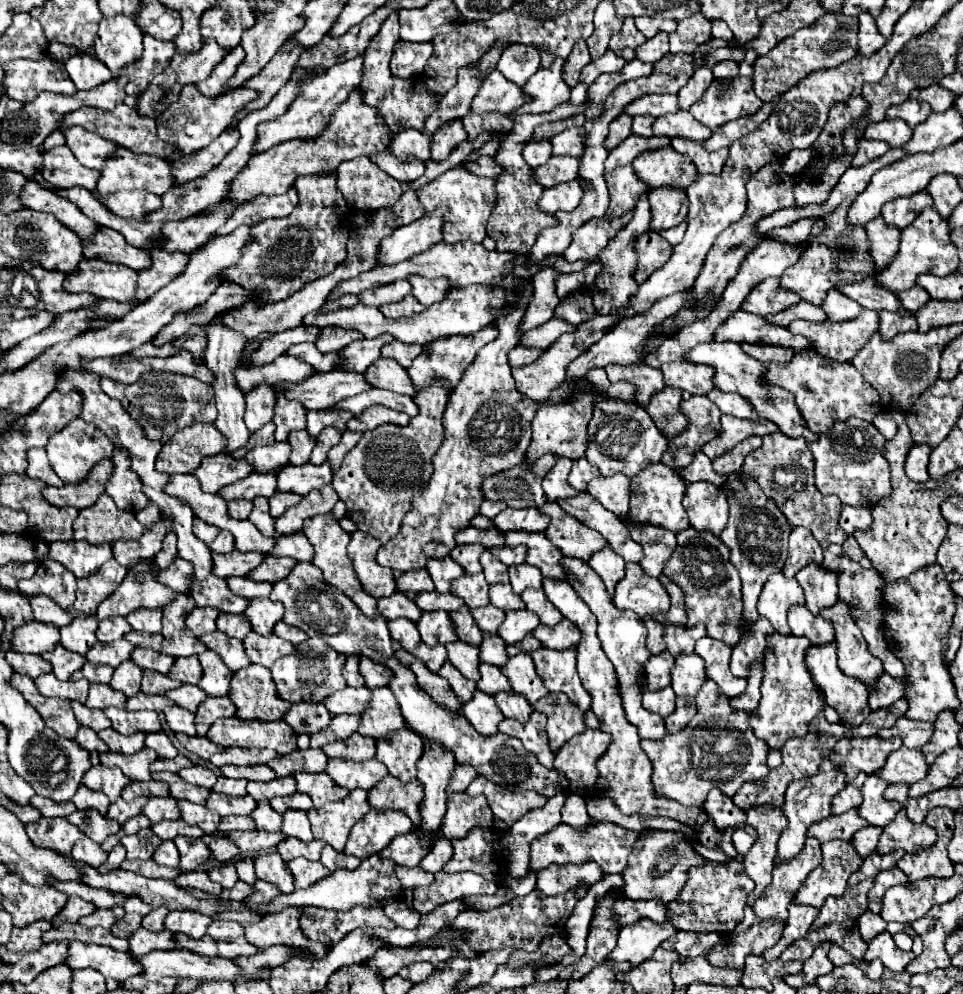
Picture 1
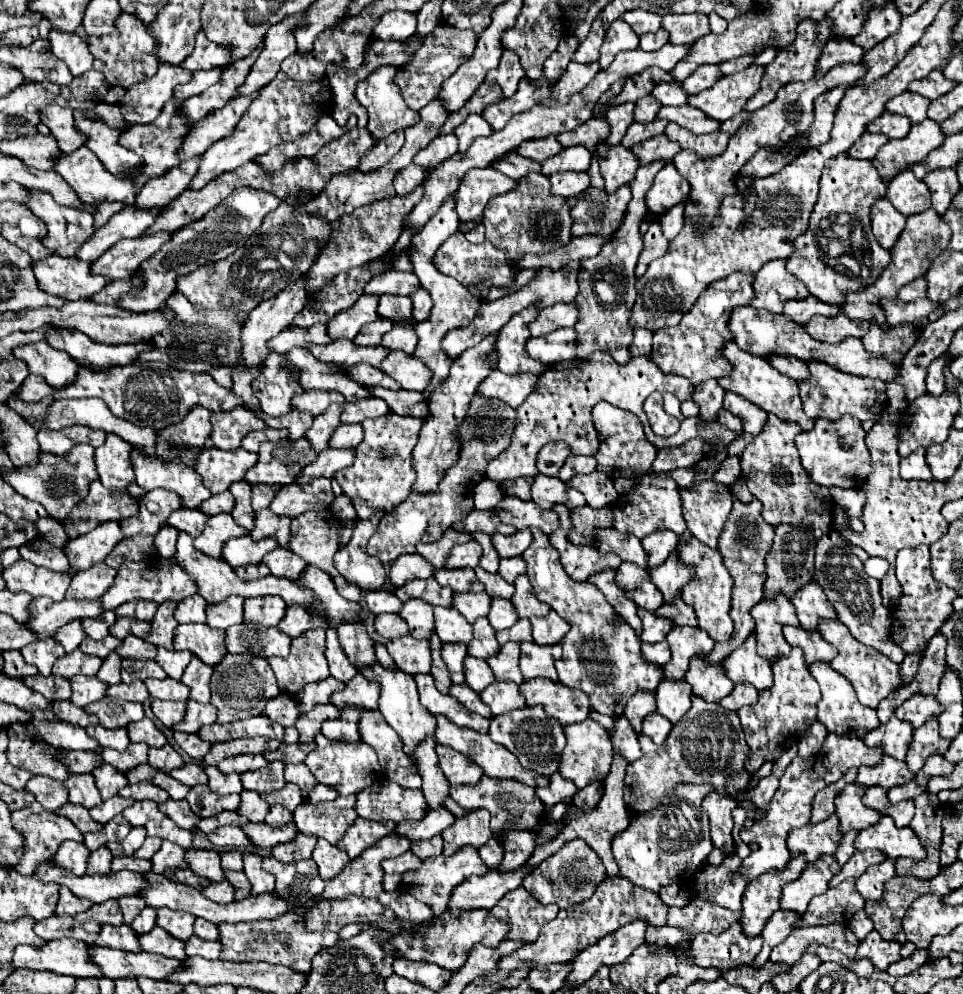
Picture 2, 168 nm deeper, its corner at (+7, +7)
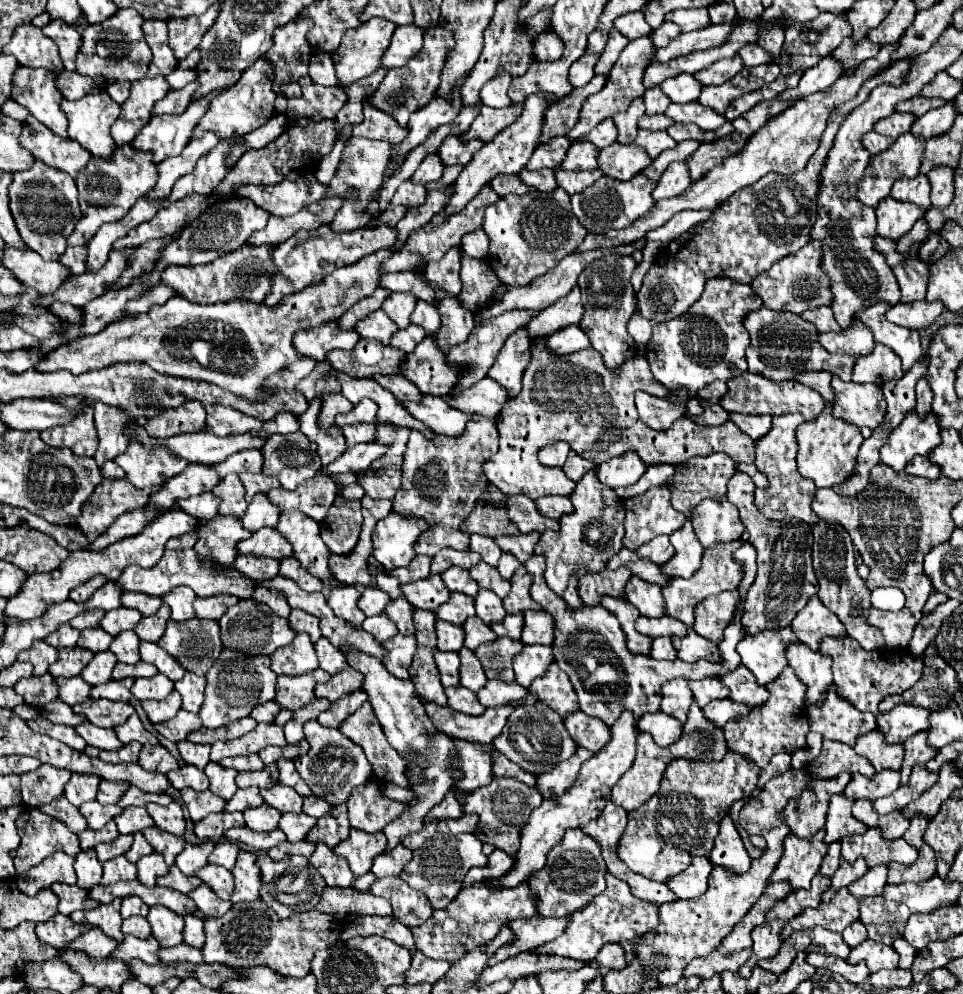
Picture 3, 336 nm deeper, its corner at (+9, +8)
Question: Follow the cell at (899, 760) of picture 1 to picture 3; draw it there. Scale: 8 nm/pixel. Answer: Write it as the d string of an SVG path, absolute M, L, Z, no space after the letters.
M877 772L871 778L853 774L851 782L845 786L843 794L849 800L879 800L891 796L899 788L899 772Z

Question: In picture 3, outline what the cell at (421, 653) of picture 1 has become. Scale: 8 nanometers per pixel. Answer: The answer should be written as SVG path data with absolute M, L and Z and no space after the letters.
M393 636L391 640L383 642L385 648L385 656L383 656L383 664L385 668L399 678L409 680L407 676L407 668L411 666L413 654L415 654L415 636Z

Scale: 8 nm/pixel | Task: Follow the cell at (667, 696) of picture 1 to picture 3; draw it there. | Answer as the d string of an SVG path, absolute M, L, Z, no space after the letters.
M623 712L623 716L619 716L619 720L611 728L611 740L607 742L607 746L583 764L575 784L565 794L555 798L545 798L539 808L533 808L527 824L521 828L521 848L517 852L517 860L511 872L501 876L499 880L487 880L487 884L495 884L495 888L513 888L521 884L533 872L543 868L547 852L555 844L559 844L567 828L581 828L591 820L595 820L595 816L599 816L599 812L603 812L605 804L609 802L611 788L631 768L635 760L635 740L637 740L635 720L631 712Z

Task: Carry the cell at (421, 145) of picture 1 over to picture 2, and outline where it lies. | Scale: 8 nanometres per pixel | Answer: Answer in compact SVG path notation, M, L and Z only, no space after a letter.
M403 131L391 133L385 139L379 139L377 145L373 149L369 149L369 153L365 153L365 157L361 157L361 161L359 161L361 171L371 171L371 169L377 169L377 167L389 163L391 157L399 153L403 141L405 141Z

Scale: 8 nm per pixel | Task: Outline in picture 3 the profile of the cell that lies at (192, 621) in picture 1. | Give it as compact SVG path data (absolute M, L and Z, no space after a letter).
M187 586L173 588L169 594L163 596L163 602L171 608L171 620L177 620L177 622L189 620L195 616L193 600L195 600L195 592Z

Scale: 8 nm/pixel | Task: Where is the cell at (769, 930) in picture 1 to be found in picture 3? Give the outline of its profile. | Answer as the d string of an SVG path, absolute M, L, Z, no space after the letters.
M747 948L747 950L743 950L743 952L739 952L739 954L735 954L735 956L719 956L717 952L711 952L711 956L703 956L703 958L699 958L699 960L693 960L687 968L685 968L685 972L683 972L683 976L699 976L699 978L711 978L713 974L721 974L723 970L731 970L731 972L737 972L739 970L739 966L745 962L745 960L749 960L749 956L751 956L751 950Z

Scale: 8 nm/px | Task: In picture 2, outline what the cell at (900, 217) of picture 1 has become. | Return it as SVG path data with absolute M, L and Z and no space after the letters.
M909 171L895 175L887 183L885 199L889 199L893 203L893 207L899 213L903 213L905 217L921 213L931 207L931 193L929 193L927 185Z

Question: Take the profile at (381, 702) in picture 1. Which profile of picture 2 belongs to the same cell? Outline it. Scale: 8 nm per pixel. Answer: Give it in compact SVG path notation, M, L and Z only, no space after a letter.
M357 673L341 693L333 695L333 705L337 705L337 709L349 709L351 705L359 707L359 709L371 709L375 705L371 705L369 701L379 701L379 685L377 681L369 681L365 679L361 673Z

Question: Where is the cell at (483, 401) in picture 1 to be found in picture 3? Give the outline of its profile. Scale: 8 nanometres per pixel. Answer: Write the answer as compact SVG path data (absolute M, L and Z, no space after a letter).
M391 512L387 518L379 520L373 530L373 556L385 566L387 572L411 564L415 558L413 544L417 536L427 528L419 518L405 518L397 512Z

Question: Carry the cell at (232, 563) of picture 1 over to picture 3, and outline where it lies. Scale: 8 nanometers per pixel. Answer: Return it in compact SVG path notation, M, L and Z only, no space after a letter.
M261 528L251 538L239 542L239 554L255 554L255 556L269 556L275 560L283 560L293 556L289 540L281 536L275 528Z

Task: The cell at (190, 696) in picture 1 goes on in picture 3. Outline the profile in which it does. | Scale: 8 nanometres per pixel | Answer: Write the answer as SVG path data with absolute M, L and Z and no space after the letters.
M155 674L151 678L137 678L131 688L131 694L139 702L143 702L143 700L163 700L167 694L171 694L171 690L173 682L167 680L167 676L163 674Z

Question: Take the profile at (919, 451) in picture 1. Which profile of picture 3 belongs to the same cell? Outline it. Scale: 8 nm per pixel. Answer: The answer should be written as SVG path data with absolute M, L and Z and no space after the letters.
M915 456L915 460L911 460L911 464L907 464L905 472L913 474L913 476L923 476L923 478L939 478L941 476L939 468L935 464L931 464L931 460L927 456L921 456L921 458Z

